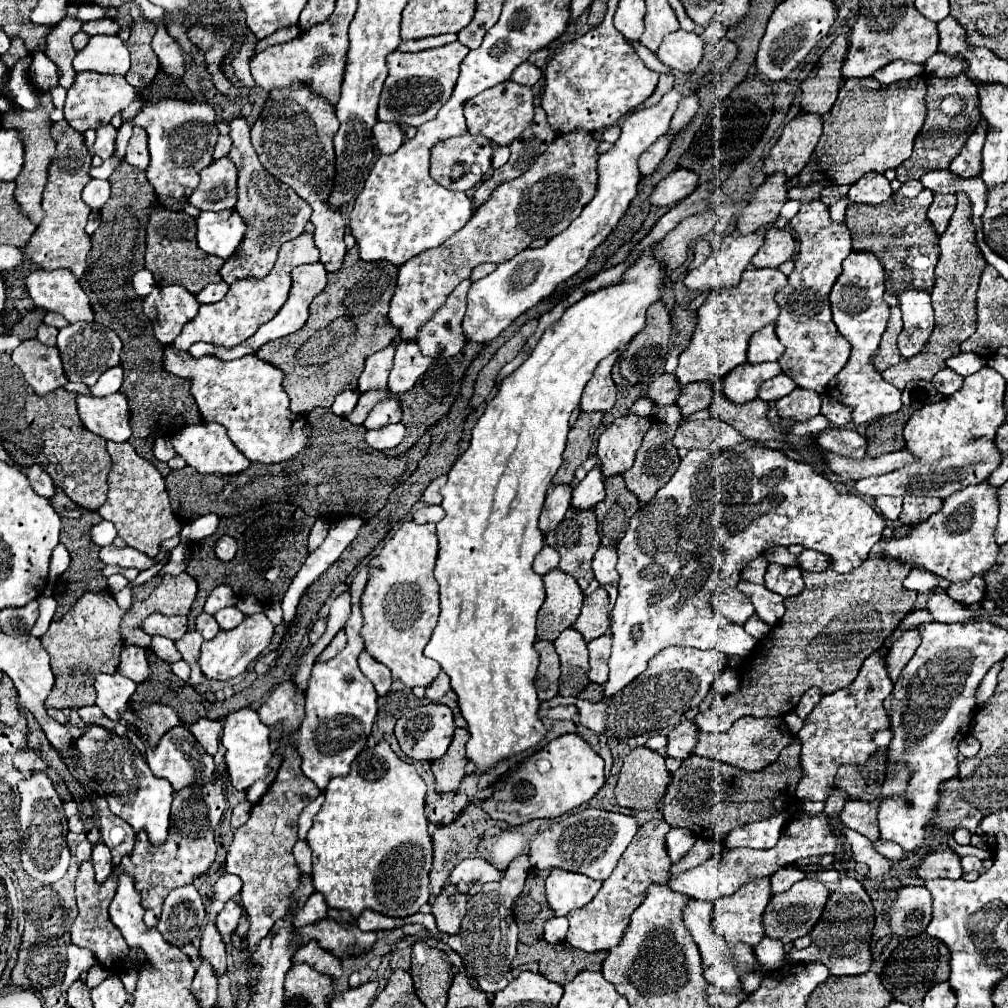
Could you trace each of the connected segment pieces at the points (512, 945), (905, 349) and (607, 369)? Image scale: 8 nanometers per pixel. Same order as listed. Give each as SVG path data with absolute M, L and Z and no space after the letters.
M524 854L518 856L506 868L502 880L482 886L478 894L468 898L466 916L462 920L460 932L454 936L448 936L448 946L464 960L466 976L474 978L476 984L488 994L494 994L508 984L508 972L516 956L516 944L518 944L518 926L512 916L512 904L524 888L528 870L530 870L528 856Z
M906 290L898 296L898 300L904 320L904 330L898 336L898 348L904 358L910 358L926 346L934 326L934 310L928 292Z
M614 352L610 356L606 356L600 364L598 364L598 370L594 372L592 380L586 384L584 388L584 394L582 394L582 402L580 402L580 408L590 412L590 410L610 410L616 402L616 384L610 376L612 372L612 366L616 364L620 352Z

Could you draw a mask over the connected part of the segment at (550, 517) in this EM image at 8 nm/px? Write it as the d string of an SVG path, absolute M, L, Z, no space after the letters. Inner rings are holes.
M552 486L548 496L546 496L546 502L544 502L544 508L542 508L542 514L540 514L540 530L546 534L550 530L554 530L568 506L570 506L570 500L572 500L572 486Z

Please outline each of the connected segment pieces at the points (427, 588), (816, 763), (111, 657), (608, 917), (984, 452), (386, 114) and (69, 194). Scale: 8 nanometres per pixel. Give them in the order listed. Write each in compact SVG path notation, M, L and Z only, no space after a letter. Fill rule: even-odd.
M406 522L400 530L384 544L384 548L370 560L370 578L366 590L362 594L362 638L366 642L366 652L374 656L378 662L390 668L392 678L402 680L408 688L428 688L436 676L440 674L438 662L424 656L424 646L428 644L432 630L438 622L438 584L434 580L434 562L436 562L438 542L436 542L436 526L434 524L414 524Z
M874 652L864 660L860 674L850 686L824 696L816 704L816 708L804 720L802 730L798 732L798 738L802 742L802 754L800 754L802 778L796 786L798 800L808 802L810 798L814 798L826 802L832 790L836 790L836 774L840 766L852 764L856 768L862 768L868 762L868 758L876 750L874 744L870 742L870 736L876 730L890 728L888 714L882 706L884 698L890 692L892 692L892 682L884 668L884 656Z
M86 592L60 622L50 624L48 632L40 638L44 650L50 654L52 670L56 676L54 688L46 698L48 708L80 708L86 704L94 704L96 674L112 674L120 664L120 650L124 646L120 640L120 620L124 614L126 610L118 608L112 594ZM82 664L86 672L82 672Z
M650 820L638 828L638 834L632 838L630 846L624 850L612 876L604 880L594 900L584 908L572 910L566 916L570 920L570 930L566 934L568 944L586 952L610 950L612 946L618 946L618 942L622 940L622 934L630 924L632 912L642 904L646 896L646 888L654 882L666 882L668 878L668 870L672 866L672 860L666 850L668 832L670 832L670 826L664 820Z
M984 366L976 374L966 376L964 386L952 396L916 410L903 430L905 448L916 456L916 464L890 474L860 478L856 480L856 490L872 498L914 494L944 500L964 486L984 482L1002 460L1000 450L994 446L994 434L1004 422L1004 388L1006 380L990 366Z
M452 42L440 48L430 48L424 52L394 50L386 58L388 78L380 96L378 118L384 122L396 122L396 124L408 124L408 126L420 126L432 120L450 98L458 78L458 68L468 52L470 50L460 42Z
M60 120L52 126L52 138L58 142L58 146L50 164L50 176L42 196L44 218L26 246L26 256L32 264L44 270L68 268L76 278L80 278L86 268L86 256L90 252L90 236L84 230L90 206L84 204L80 194L82 188L92 180L88 172L92 168L92 156L84 144L84 134L78 134L66 120Z

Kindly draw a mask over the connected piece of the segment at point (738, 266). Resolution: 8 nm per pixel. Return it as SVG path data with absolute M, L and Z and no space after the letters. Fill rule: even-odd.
M764 230L752 232L748 236L740 236L738 232L728 234L722 238L720 246L716 250L712 250L712 254L704 260L704 264L700 264L696 270L690 270L688 276L684 278L684 284L694 290L694 292L704 292L704 290L718 290L718 288L728 288L728 286L736 286L740 282L742 272L746 270L746 266L750 264L752 256L758 252L758 248L764 242Z

